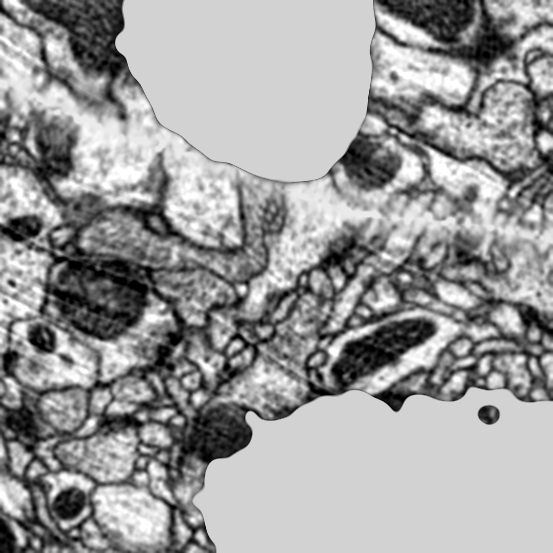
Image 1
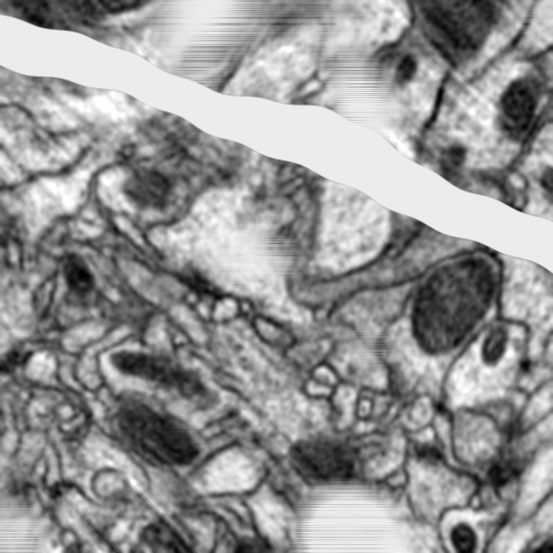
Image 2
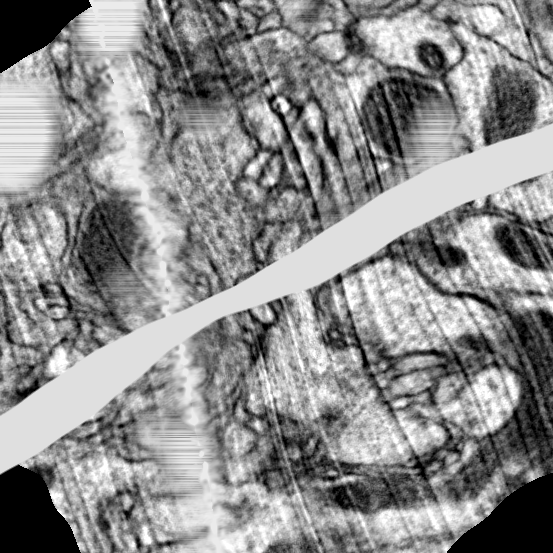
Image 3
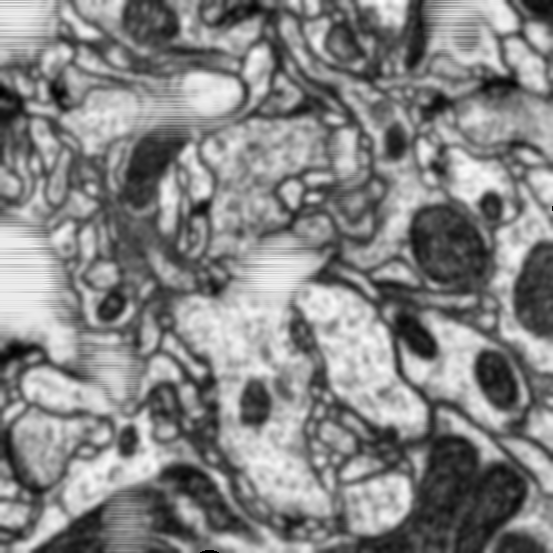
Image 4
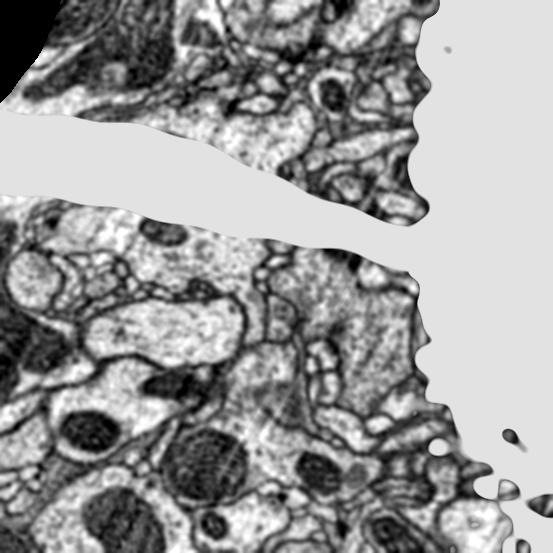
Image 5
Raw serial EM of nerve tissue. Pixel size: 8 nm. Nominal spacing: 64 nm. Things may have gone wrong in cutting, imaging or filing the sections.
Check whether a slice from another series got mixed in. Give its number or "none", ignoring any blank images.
none

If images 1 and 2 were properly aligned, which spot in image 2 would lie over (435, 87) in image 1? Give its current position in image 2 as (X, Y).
(83, 109)

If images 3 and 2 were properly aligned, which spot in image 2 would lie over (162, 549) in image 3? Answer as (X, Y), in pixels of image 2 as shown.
(10, 182)

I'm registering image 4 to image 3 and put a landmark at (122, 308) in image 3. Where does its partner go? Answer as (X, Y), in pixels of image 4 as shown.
(129, 209)

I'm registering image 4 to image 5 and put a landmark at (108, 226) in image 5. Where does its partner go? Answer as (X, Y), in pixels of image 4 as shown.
(268, 464)

